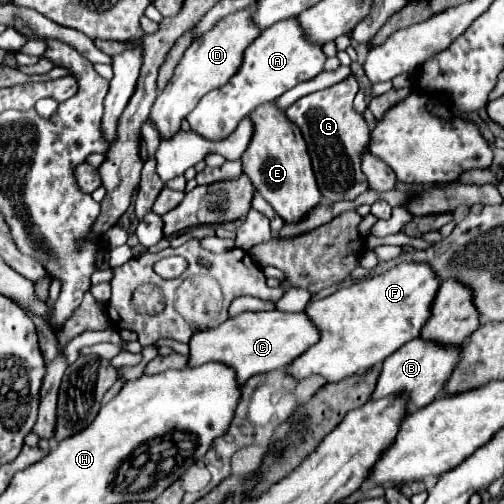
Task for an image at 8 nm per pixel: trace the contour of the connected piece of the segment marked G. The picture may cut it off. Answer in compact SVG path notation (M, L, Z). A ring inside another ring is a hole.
M350 74L346 80L326 90L300 98L286 110L288 120L302 130L318 186L322 190L322 196L330 202L356 200L362 192L368 190L360 162L362 162L362 148L366 148L370 142L370 128L366 118L354 108L356 92L358 92L358 80L354 74Z

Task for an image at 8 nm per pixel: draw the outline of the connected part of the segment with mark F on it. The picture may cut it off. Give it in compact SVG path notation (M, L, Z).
M404 262L384 274L340 288L324 300L310 302L304 312L316 324L320 340L292 360L286 372L298 376L298 380L322 376L328 382L336 382L384 362L384 358L400 346L420 336L420 328L430 316L430 304L438 286L436 274L426 264Z

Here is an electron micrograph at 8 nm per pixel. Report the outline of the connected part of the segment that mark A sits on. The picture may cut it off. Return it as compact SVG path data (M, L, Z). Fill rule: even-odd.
M296 18L276 22L244 50L244 62L232 80L218 90L208 92L186 120L200 136L206 136L208 140L222 140L222 136L230 136L240 120L254 112L260 104L272 102L296 84L318 76L324 70L324 60L326 56L322 48L304 38Z

